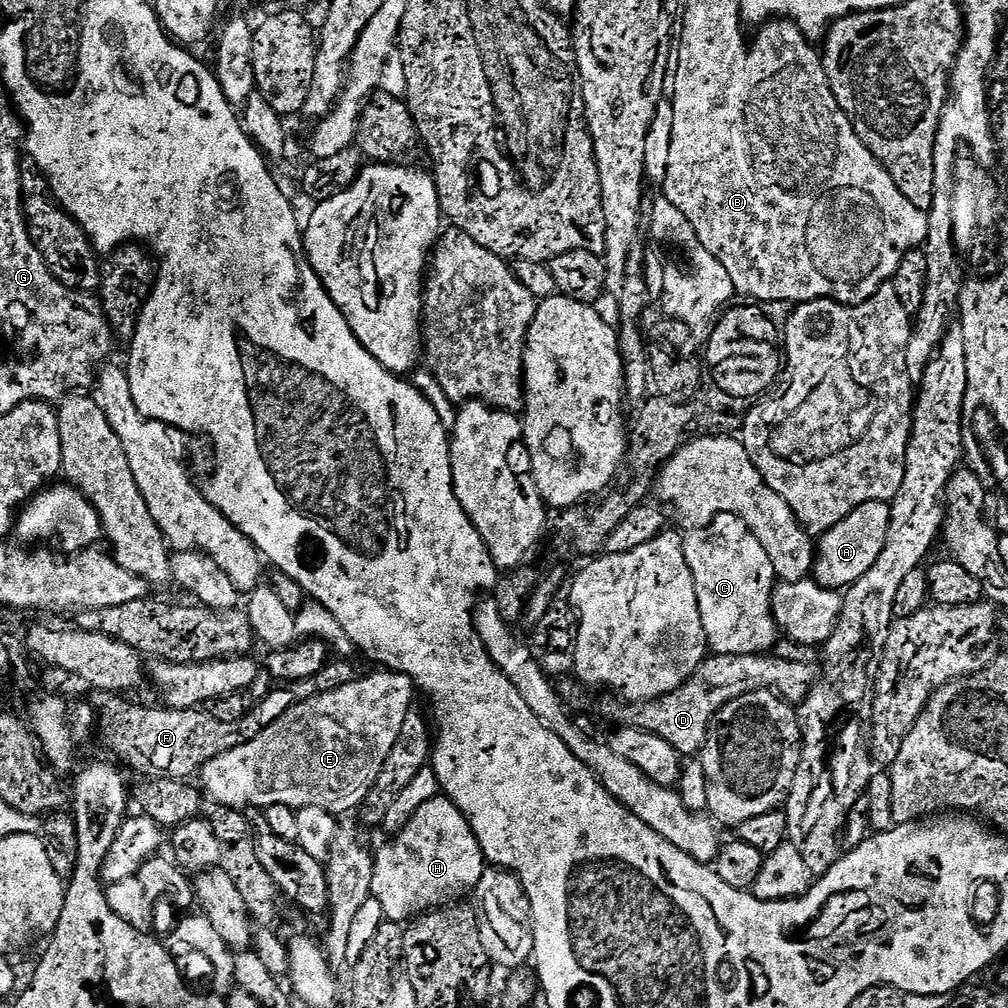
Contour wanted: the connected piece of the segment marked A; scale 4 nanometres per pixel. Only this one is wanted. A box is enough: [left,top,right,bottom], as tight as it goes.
[814,500,890,590]

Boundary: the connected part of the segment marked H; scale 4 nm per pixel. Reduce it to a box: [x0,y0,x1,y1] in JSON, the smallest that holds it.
[370,794,485,922]

